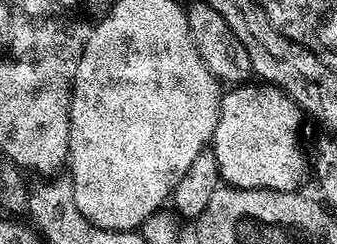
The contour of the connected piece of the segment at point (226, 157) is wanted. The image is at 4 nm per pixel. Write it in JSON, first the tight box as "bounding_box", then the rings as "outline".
{"bounding_box":[211,84,307,191],"outline":[[[237,84],[232,88],[226,89],[221,96],[221,111],[219,112],[219,120],[215,124],[215,132],[213,133],[213,140],[211,143],[211,149],[215,160],[219,164],[219,172],[221,173],[222,183],[230,186],[238,186],[244,190],[291,190],[296,191],[297,186],[305,178],[305,170],[307,174],[307,154],[301,151],[301,142],[297,139],[297,128],[301,124],[301,118],[303,119],[303,111],[301,107],[293,103],[293,99],[285,93],[284,90],[270,86],[268,84]]]}

